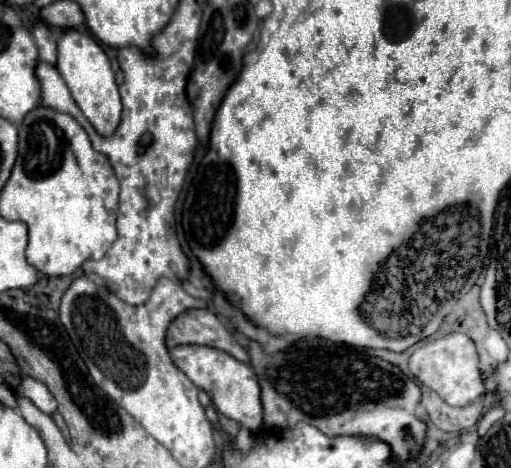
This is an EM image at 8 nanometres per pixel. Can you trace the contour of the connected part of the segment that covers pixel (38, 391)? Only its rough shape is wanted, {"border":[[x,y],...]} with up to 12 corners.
{"border":[[28,375],[20,377],[16,395],[28,397],[40,411],[52,415],[56,399]]}

